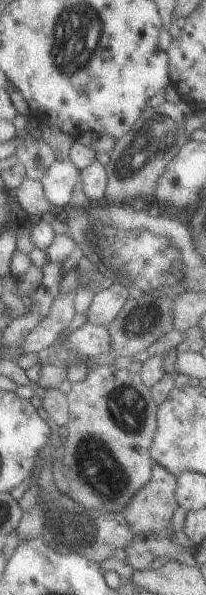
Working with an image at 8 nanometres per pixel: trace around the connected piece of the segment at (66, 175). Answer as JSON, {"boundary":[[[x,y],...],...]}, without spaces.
{"boundary":[[[55,160],[41,176],[40,184],[50,206],[66,206],[73,186],[78,182],[78,171],[68,160]]]}

